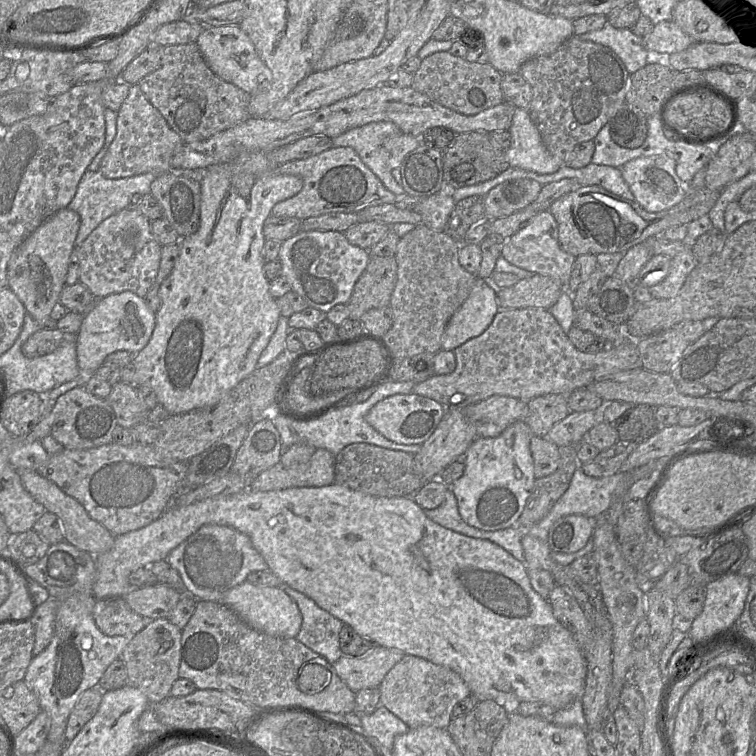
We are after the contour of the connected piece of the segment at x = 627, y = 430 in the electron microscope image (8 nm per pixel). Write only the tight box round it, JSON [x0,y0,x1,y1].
[611,404,660,447]

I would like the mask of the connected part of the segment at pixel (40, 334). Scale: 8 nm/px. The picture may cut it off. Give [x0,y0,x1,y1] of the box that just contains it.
[22,327,77,358]

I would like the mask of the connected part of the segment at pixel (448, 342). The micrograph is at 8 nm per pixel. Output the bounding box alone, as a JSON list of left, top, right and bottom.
[441,278,500,351]

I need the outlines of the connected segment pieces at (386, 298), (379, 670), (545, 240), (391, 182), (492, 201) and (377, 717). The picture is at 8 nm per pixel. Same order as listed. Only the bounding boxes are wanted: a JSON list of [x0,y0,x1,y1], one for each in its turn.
[[346,257,397,320],[333,646,406,693],[501,211,576,290],[331,121,405,195],[484,178,539,220],[361,705,410,752]]

